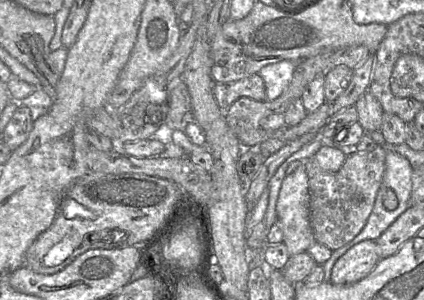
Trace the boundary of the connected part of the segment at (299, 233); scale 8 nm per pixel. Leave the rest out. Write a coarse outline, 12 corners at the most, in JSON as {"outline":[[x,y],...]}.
{"outline":[[304,165],[284,178],[276,211],[290,256],[316,240]]}

